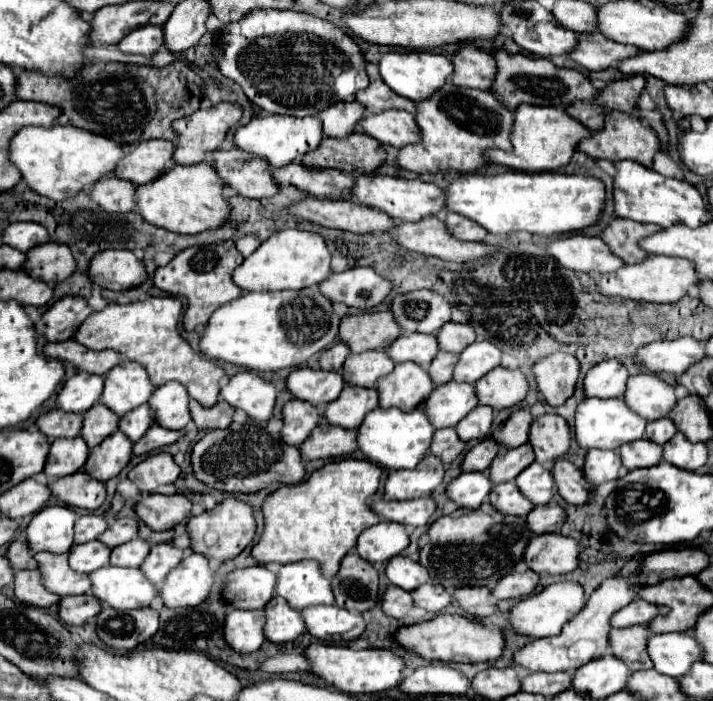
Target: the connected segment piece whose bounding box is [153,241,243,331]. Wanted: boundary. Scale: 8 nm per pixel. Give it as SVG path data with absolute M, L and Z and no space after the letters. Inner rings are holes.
M221 241L213 245L195 245L187 247L185 251L177 253L169 265L159 267L153 277L153 285L173 297L185 297L187 309L183 315L183 329L195 331L201 325L205 325L215 309L221 305L237 299L241 295L241 289L233 283L231 273L235 267L243 263L241 253L235 249L233 241Z

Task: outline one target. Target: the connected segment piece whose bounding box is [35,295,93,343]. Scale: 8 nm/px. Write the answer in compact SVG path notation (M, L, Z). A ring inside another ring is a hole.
M61 297L55 301L41 317L39 327L35 323L35 329L41 337L47 341L67 341L73 331L93 313L93 309L87 305L87 299L83 297Z

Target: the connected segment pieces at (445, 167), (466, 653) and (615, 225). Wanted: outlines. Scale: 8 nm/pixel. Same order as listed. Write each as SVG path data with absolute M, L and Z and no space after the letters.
M447 83L431 99L417 103L415 119L423 139L399 151L397 163L405 171L471 173L471 171L481 171L483 167L489 165L485 157L487 149L511 151L509 135L513 129L513 111L503 107L503 103L499 103L495 95L489 91L479 91L479 89L475 91Z
M437 615L431 621L415 623L409 627L399 627L393 633L395 641L417 655L421 655L427 661L445 661L445 663L479 663L479 661L491 661L501 655L501 649L505 647L503 633L497 627L485 627L479 625L467 617L461 615Z
M615 219L605 229L603 241L625 263L641 263L643 259L649 257L649 253L645 253L643 247L639 247L639 239L645 239L647 235L653 235L655 231L661 231L661 227L637 223L631 219Z

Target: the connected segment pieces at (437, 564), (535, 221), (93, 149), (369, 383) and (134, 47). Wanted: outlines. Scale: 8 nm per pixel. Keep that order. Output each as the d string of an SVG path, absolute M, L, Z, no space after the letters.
M483 503L475 511L463 511L463 515L439 517L431 523L427 535L429 543L421 547L419 563L429 571L431 581L445 587L481 585L489 589L523 559L531 537L525 519L501 515L489 503Z
M519 173L461 175L445 189L445 209L477 221L493 235L527 231L531 235L577 233L595 225L605 207L605 185L595 177L567 173Z
M53 125L51 129L45 127L25 127L19 131L19 135L15 135L11 139L11 147L9 147L9 157L11 163L23 173L23 179L29 183L29 187L33 191L37 191L39 195L45 195L53 201L65 201L73 195L77 195L79 191L87 191L91 189L99 179L111 175L119 163L119 159L123 159L125 149L115 143L113 139L107 139L103 135L91 135L91 131L79 131L77 127L63 127L63 125Z
M365 351L359 355L349 355L343 365L343 379L357 387L375 387L375 381L387 373L391 373L395 363L389 359L385 351Z
M151 25L139 27L119 43L119 49L123 53L137 53L151 59L159 49L163 49L163 29Z

